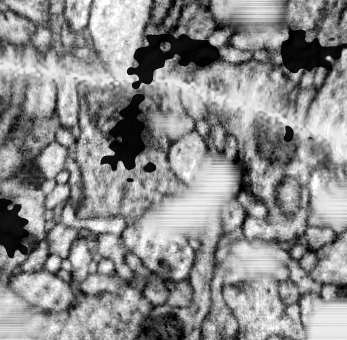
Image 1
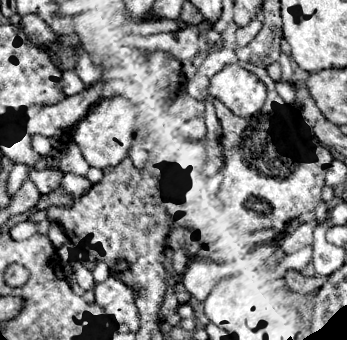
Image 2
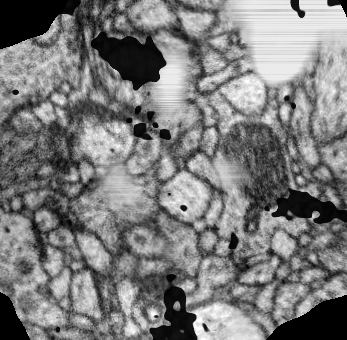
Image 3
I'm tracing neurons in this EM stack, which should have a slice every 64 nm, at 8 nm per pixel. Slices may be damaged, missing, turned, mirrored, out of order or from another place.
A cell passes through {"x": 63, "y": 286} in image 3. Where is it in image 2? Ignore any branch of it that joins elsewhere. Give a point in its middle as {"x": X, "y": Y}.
{"x": 84, "y": 276}

